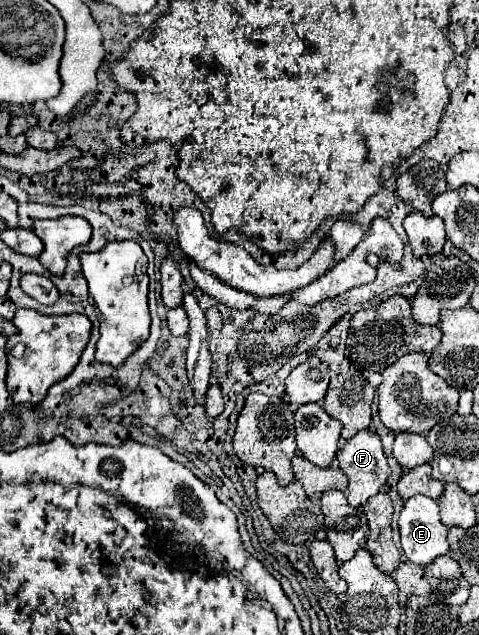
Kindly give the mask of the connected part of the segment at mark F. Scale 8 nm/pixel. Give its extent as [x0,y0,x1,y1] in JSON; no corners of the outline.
[337,427,391,507]

